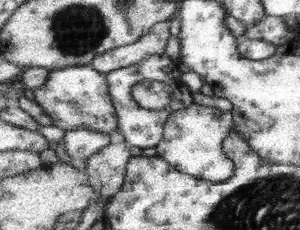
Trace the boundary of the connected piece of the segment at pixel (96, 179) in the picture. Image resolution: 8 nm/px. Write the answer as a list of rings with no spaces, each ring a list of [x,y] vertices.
[[[123,141],[121,143],[111,143],[109,146],[101,149],[97,154],[88,158],[85,171],[90,174],[90,183],[95,187],[97,199],[99,197],[99,201],[108,201],[105,208],[110,203],[113,195],[121,190],[126,177],[127,164],[129,164],[131,157],[133,157],[133,154],[129,150],[129,144]]]

